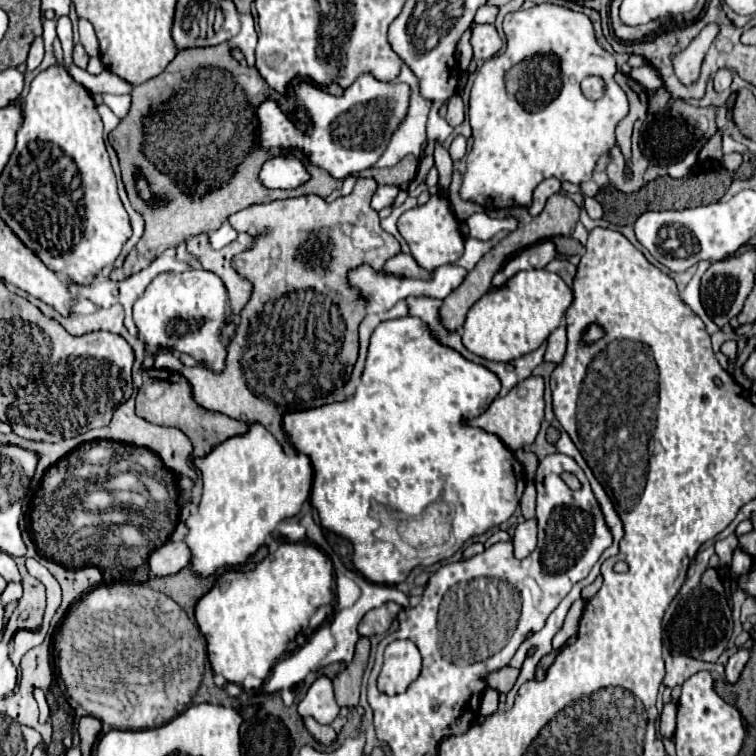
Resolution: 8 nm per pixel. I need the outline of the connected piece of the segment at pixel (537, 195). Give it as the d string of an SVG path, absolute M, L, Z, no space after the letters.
M545 178L545 180L541 180L539 186L533 192L533 202L529 206L529 214L537 216L543 210L547 198L553 196L553 194L557 194L559 190L561 190L561 182L557 178Z

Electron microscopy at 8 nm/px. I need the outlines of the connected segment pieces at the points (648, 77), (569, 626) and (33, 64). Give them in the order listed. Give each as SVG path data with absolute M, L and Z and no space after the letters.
M645 66L645 70L631 70L629 74L635 82L639 82L643 88L653 90L653 88L661 88L663 80L659 78L657 70L651 70L651 66Z
M577 600L577 602L571 606L571 610L569 610L569 614L567 614L567 618L565 618L563 628L561 628L561 630L555 634L555 638L553 638L553 648L555 648L555 650L559 650L571 636L577 634L577 630L579 630L579 620L581 620L581 614L583 614L583 606L585 606L585 600Z
M33 42L33 44L31 44L31 50L29 50L29 56L27 56L27 70L35 70L35 68L41 64L43 54L45 54L43 44Z

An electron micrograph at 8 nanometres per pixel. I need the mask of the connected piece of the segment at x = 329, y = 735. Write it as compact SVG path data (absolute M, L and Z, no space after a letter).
M305 718L305 726L307 726L309 734L311 734L319 744L329 746L329 744L335 742L335 738L337 738L337 734L335 734L335 730L333 730L331 726L323 726L323 724L315 722L313 718Z

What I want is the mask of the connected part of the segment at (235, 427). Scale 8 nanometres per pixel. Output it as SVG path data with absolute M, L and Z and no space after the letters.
M169 374L169 378L165 380L165 392L155 398L155 400L149 400L143 392L137 394L137 416L145 418L147 422L151 424L159 424L159 426L173 426L173 428L179 428L183 430L193 446L195 446L195 456L203 458L207 456L215 446L219 446L219 442L225 442L227 438L233 438L233 436L243 436L249 426L245 422L239 422L239 420L233 420L225 414L219 414L219 412L211 412L211 410L203 410L201 406L195 404L193 400L193 394L191 394L191 386L189 382L179 374Z

